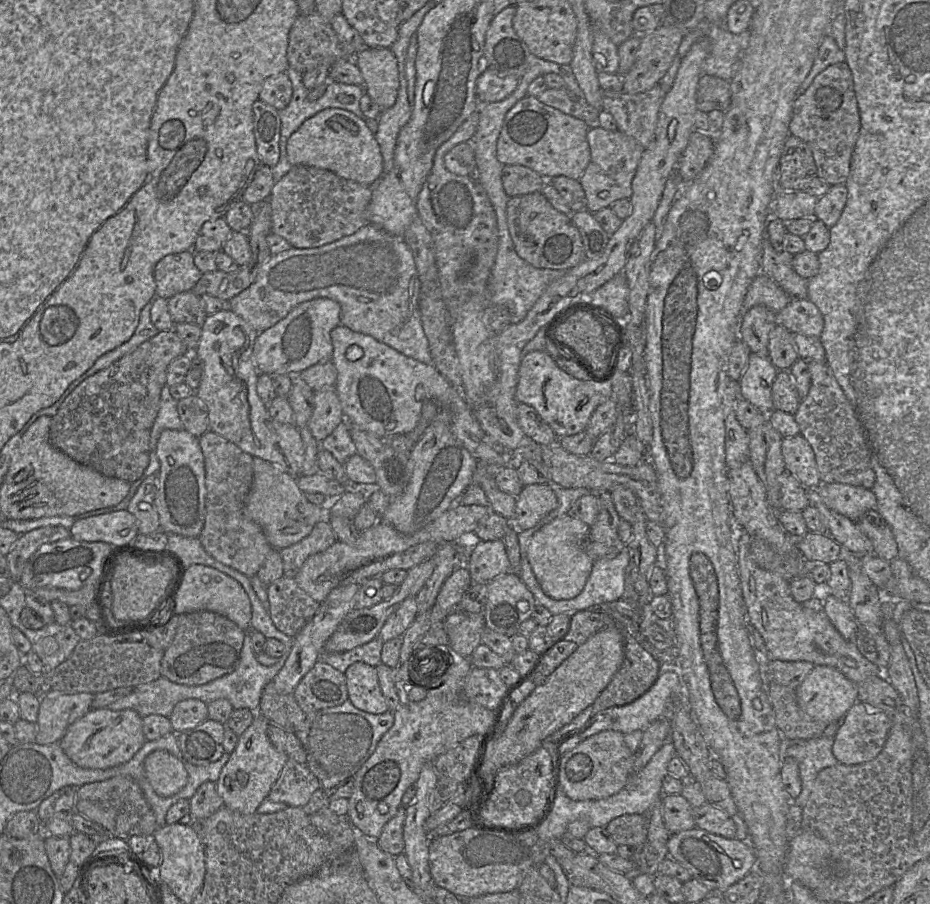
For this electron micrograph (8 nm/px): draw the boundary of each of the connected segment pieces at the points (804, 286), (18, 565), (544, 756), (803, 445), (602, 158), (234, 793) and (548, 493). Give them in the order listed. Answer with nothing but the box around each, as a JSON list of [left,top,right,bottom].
[[761,226,809,300],[5,526,70,582],[480,746,554,826],[781,435,822,489],[580,127,645,213],[216,714,289,814],[514,484,558,530]]

